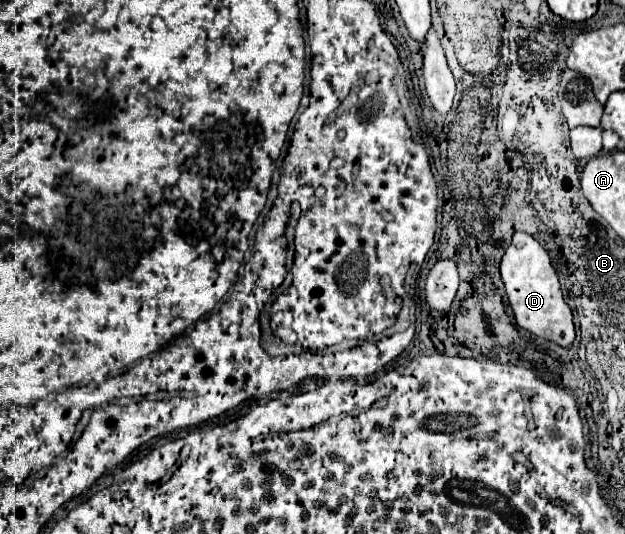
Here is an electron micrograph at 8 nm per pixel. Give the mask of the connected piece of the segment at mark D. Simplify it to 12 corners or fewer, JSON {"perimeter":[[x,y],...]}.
{"perimeter":[[517,232],[501,278],[517,326],[565,348],[571,308],[547,250]]}

